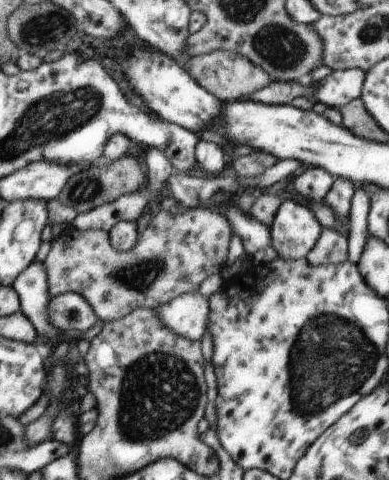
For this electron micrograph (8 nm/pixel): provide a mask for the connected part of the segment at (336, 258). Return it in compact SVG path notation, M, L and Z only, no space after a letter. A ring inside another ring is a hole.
M322 228L317 244L311 248L306 260L313 266L341 264L348 260L348 242L345 235Z

